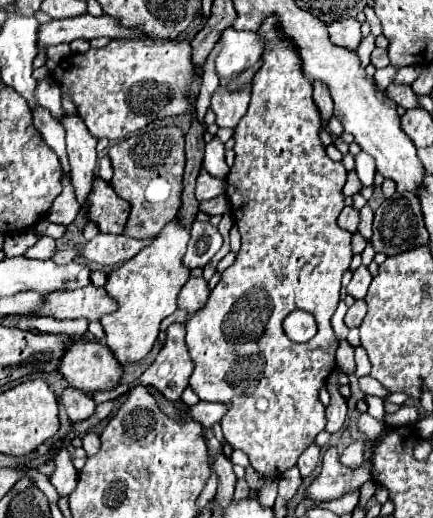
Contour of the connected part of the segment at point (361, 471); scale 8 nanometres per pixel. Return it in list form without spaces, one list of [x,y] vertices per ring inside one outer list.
[[[330,446],[322,458],[322,470],[318,478],[308,486],[306,498],[312,502],[330,502],[352,490],[358,490],[364,482],[372,478],[370,462],[364,462],[358,468],[346,468],[336,454],[336,448]]]

